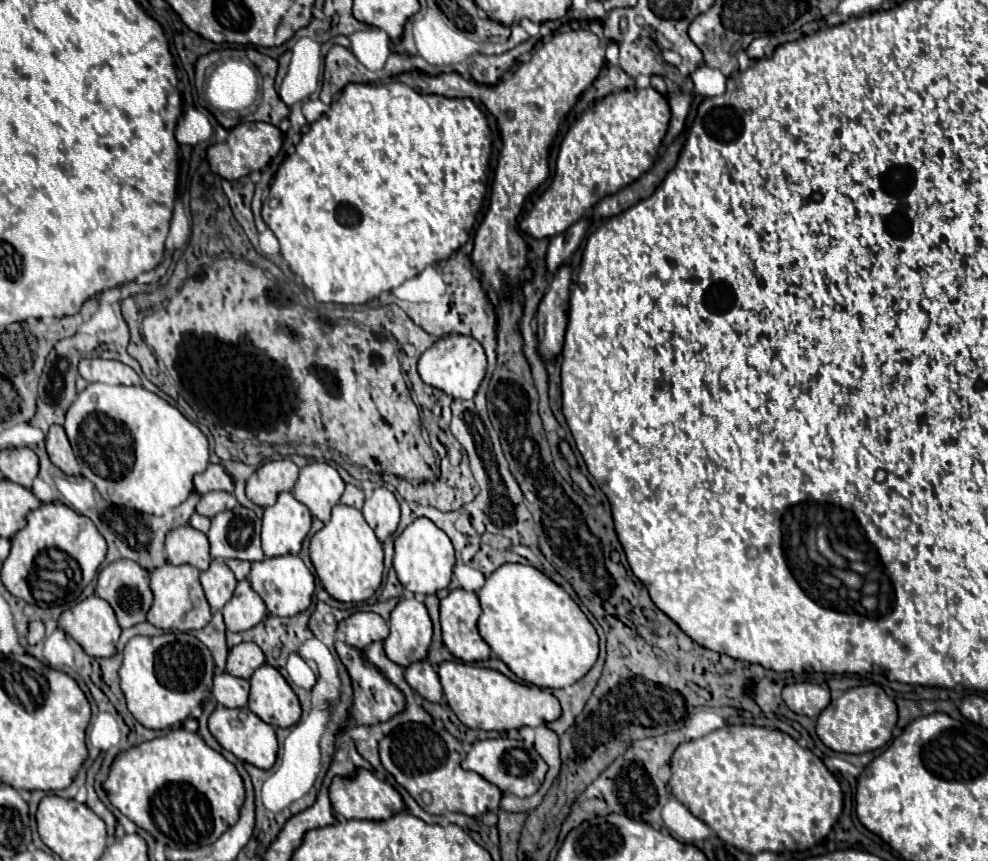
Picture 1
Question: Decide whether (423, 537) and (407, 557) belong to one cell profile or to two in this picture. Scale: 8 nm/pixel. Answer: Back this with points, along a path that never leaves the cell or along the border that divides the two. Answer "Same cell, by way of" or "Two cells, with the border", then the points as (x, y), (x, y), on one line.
Same cell, by way of (414, 548)

